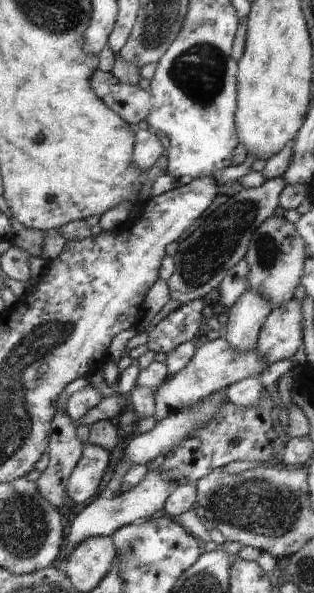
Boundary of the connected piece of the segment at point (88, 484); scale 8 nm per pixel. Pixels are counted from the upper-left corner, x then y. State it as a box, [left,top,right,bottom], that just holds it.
[69,444,112,504]

